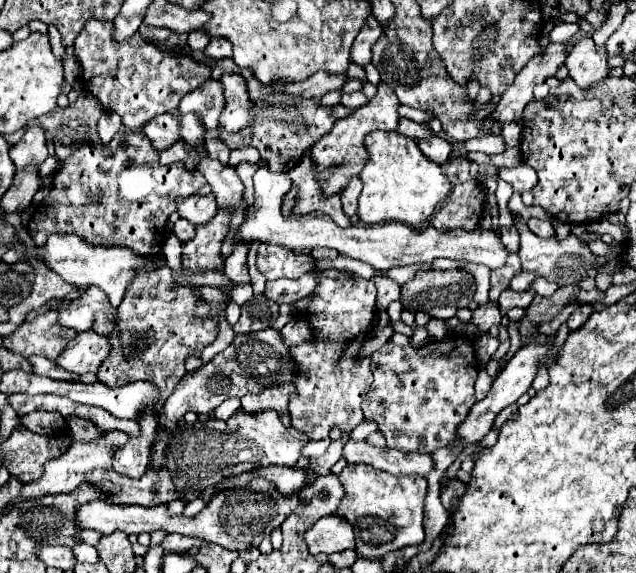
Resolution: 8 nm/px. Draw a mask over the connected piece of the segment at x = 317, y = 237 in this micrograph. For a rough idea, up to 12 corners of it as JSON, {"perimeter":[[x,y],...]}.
{"perimeter":[[259,168],[235,240],[333,248],[377,270],[511,254],[497,232],[403,224],[339,228],[329,216],[281,216],[293,185]]}

